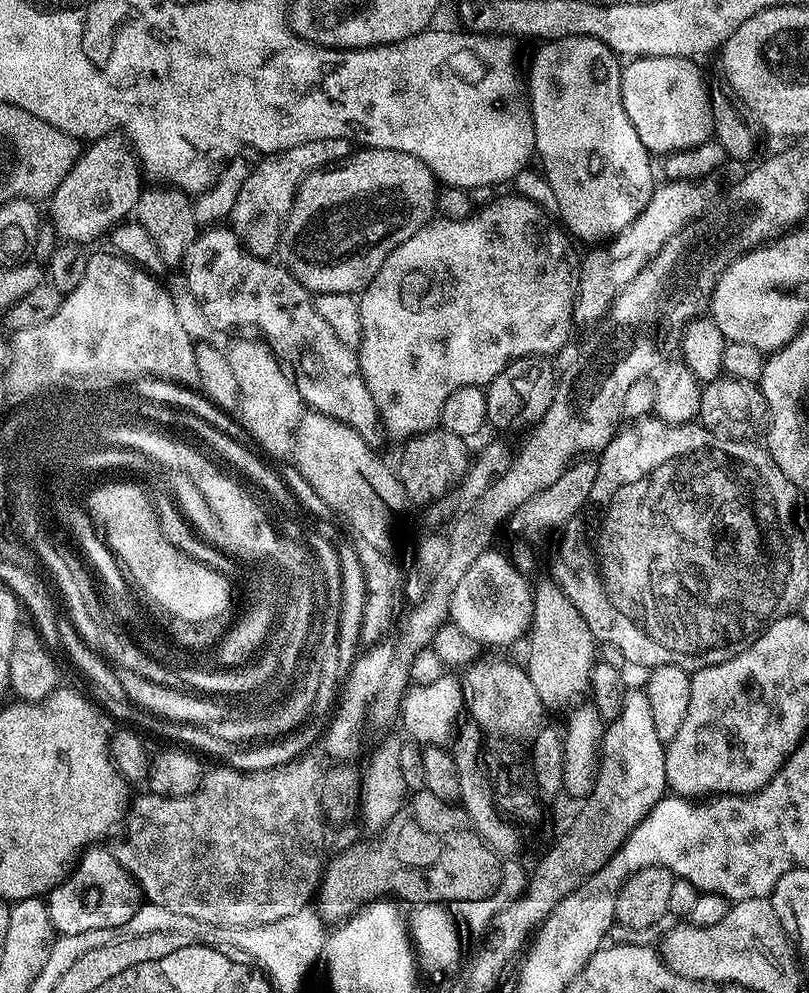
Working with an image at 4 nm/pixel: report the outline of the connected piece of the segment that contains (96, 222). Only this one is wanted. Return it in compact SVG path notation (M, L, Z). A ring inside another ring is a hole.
M109 134L101 136L99 140L91 141L81 151L78 162L70 170L70 174L66 174L62 186L58 186L58 190L50 198L50 205L52 204L50 223L55 235L61 241L88 246L91 245L91 240L98 239L103 232L104 235L111 233L112 229L117 227L121 221L133 215L142 191L140 180L142 181L140 161L137 160L127 139L116 134Z

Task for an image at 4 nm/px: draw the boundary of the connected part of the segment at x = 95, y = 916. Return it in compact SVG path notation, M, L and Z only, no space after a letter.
M93 846L76 861L73 868L58 887L46 897L50 920L59 935L82 934L82 930L106 930L130 922L138 914L142 893L136 880L119 864L112 850Z

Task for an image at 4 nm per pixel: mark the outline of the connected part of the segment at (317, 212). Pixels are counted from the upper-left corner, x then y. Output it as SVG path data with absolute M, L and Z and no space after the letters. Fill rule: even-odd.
M385 148L356 151L346 156L344 162L316 169L305 176L280 229L279 263L313 294L329 292L350 296L363 292L390 253L402 246L406 238L422 230L436 212L438 181L418 158Z

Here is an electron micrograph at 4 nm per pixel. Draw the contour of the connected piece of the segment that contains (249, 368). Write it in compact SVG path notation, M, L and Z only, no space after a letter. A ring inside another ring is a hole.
M240 340L230 348L230 370L234 370L240 391L238 416L243 431L249 432L270 455L287 457L292 451L296 423L304 414L306 406L285 365L267 343L257 340Z

